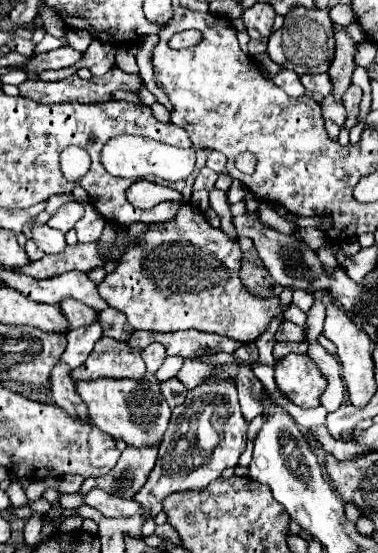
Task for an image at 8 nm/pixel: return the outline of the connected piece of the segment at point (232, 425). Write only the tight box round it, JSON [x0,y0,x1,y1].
[137,381,247,517]

